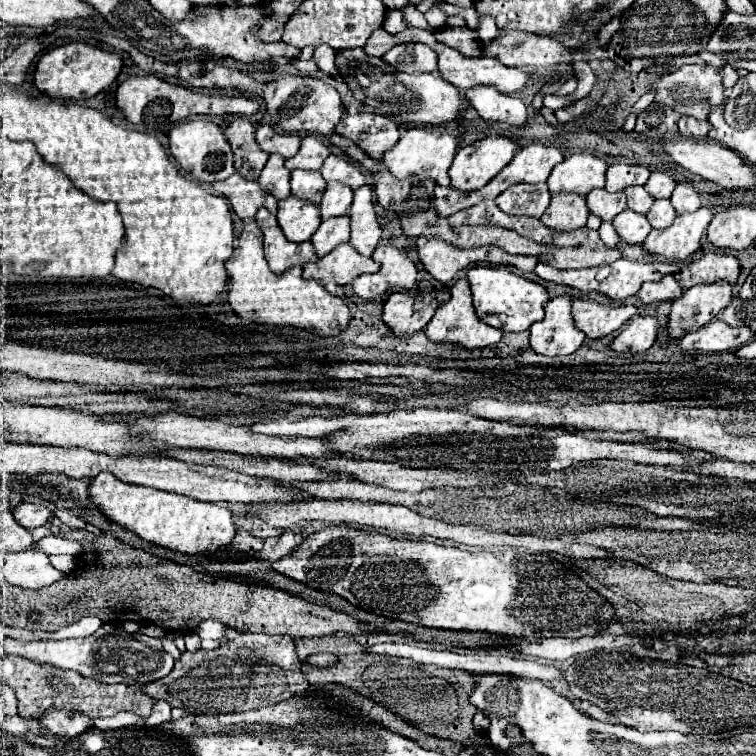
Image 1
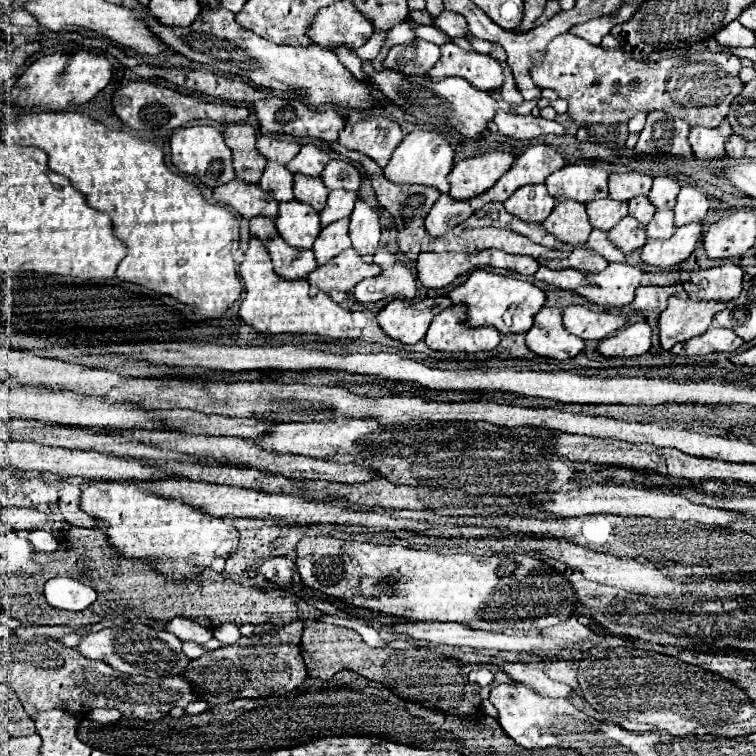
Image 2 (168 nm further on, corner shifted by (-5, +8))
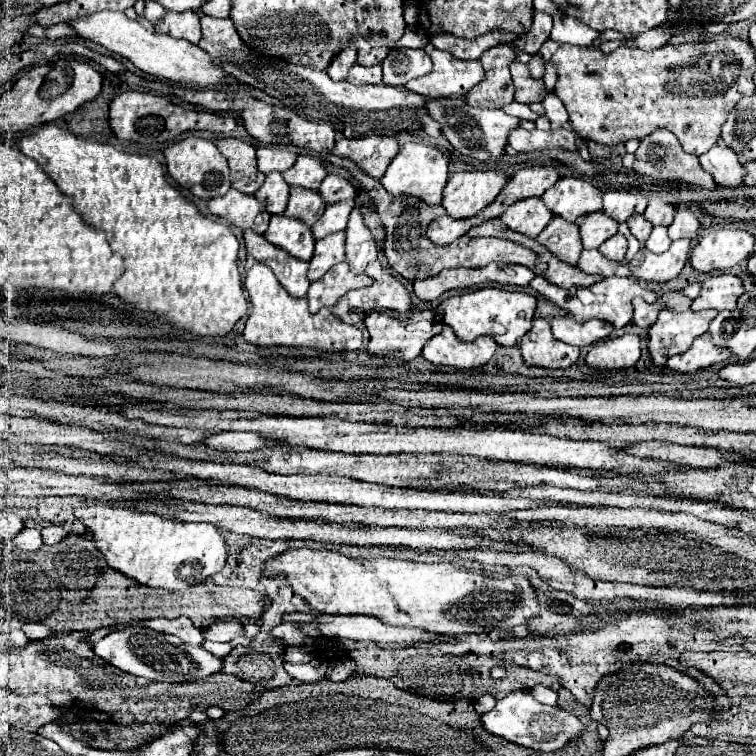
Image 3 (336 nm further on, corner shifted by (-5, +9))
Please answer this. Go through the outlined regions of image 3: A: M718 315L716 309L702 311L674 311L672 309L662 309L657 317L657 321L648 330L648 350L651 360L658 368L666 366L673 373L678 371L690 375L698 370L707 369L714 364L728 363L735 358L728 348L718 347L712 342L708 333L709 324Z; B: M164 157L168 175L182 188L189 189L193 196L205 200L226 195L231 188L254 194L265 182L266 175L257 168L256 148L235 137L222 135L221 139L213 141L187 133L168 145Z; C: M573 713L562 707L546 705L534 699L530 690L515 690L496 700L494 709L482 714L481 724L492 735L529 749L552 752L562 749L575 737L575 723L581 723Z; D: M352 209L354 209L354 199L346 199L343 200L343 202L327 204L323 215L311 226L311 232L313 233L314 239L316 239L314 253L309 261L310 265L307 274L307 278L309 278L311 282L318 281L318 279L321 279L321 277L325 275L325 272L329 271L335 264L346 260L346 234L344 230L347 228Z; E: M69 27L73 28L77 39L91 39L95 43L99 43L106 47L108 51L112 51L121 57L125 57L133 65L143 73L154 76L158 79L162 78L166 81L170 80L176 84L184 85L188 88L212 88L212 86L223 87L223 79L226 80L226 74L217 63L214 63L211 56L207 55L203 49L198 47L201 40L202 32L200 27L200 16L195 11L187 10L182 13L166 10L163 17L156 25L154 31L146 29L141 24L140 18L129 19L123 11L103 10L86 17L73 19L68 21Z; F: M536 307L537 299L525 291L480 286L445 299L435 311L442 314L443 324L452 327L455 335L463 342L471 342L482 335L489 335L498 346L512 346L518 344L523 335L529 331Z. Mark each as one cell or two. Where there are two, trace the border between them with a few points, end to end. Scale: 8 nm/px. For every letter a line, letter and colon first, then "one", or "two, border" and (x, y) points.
A: two, border (707, 332), (705, 331), (700, 334), (683, 352), (673, 354), (666, 361), (666, 365)
B: two, border (215, 141), (214, 144), (227, 161), (229, 180), (232, 187)
C: one
D: two, border (343, 231), (337, 230), (316, 240)
E: two, border (154, 31), (171, 34), (176, 38), (186, 39), (197, 45)
F: one

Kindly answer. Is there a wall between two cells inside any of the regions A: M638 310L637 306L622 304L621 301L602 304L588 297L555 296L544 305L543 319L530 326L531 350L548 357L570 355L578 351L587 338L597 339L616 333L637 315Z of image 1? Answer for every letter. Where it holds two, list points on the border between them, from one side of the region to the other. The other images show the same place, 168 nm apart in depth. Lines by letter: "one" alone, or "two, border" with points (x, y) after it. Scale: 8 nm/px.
A: two, border (573, 298), (571, 304), (573, 319), (577, 327), (587, 337)

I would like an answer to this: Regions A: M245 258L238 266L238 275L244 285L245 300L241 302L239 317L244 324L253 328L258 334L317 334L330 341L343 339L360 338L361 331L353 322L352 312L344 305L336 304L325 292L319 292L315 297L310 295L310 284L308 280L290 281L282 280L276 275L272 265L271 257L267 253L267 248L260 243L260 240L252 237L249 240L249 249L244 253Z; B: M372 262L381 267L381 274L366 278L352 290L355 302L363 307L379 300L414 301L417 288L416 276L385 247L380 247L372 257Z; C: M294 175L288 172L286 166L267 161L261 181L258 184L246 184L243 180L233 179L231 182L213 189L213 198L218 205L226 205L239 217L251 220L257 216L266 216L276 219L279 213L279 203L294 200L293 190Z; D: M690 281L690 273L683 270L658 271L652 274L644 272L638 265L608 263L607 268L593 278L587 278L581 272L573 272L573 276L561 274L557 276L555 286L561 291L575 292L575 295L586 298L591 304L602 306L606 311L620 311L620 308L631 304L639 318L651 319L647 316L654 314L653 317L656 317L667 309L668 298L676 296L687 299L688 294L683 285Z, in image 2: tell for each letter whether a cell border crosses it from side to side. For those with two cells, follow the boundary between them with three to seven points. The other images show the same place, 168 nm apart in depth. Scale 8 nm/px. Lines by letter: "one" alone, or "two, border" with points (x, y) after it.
A: one
B: one
C: two, border (258, 184), (268, 193), (278, 203)
D: two, border (682, 285), (642, 285), (634, 292), (631, 304)

